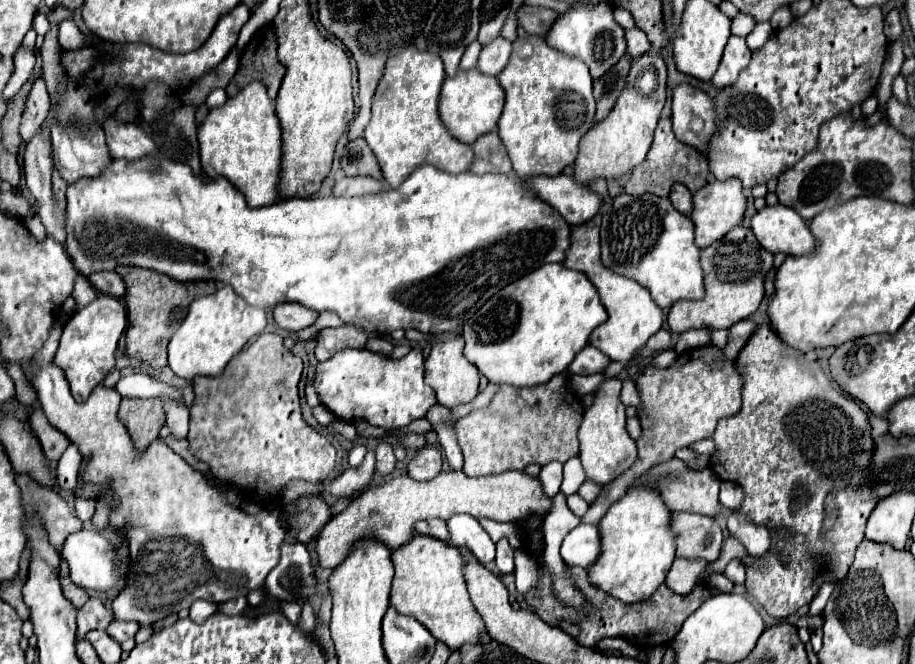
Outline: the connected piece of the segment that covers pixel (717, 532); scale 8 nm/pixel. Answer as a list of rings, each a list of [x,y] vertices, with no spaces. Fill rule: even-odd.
[[[676,512],[670,516],[670,528],[676,538],[676,556],[714,562],[722,548],[722,530],[714,518],[702,514]]]

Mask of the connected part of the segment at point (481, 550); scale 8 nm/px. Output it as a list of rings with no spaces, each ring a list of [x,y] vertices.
[[[456,514],[452,516],[448,522],[448,530],[450,530],[450,544],[452,546],[466,546],[468,550],[472,550],[478,558],[480,564],[488,564],[494,560],[494,542],[488,536],[488,532],[478,524],[476,518],[468,516],[468,514]]]

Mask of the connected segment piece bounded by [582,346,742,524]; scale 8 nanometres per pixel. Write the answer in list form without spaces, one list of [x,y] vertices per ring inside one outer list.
[[[702,346],[680,354],[670,368],[650,366],[640,374],[640,378],[636,380],[642,398],[642,412],[638,412],[638,418],[642,422],[638,460],[630,470],[626,470],[626,474],[618,476],[600,492],[598,500],[594,500],[594,504],[590,504],[588,512],[582,516],[584,524],[598,524],[606,510],[624,496],[624,492],[638,476],[642,476],[642,472],[646,472],[654,464],[674,458],[676,450],[686,448],[696,440],[712,438],[718,420],[740,410],[742,378],[736,372],[734,362],[718,362],[720,356],[720,348]]]

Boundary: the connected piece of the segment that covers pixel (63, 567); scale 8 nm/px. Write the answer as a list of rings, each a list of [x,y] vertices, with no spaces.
[[[62,560],[62,564],[60,564],[60,584],[62,584],[64,596],[66,596],[76,608],[82,608],[82,604],[86,604],[86,600],[90,598],[84,588],[76,586],[76,584],[70,580],[70,576],[68,576],[68,564],[66,564],[64,560]]]

